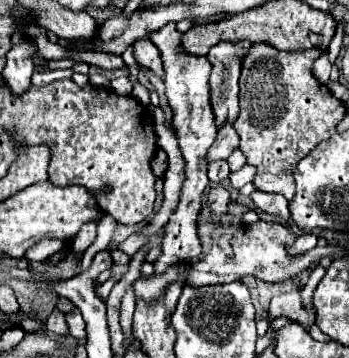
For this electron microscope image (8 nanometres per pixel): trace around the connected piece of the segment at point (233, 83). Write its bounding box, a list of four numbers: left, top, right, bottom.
[206,42,252,128]

